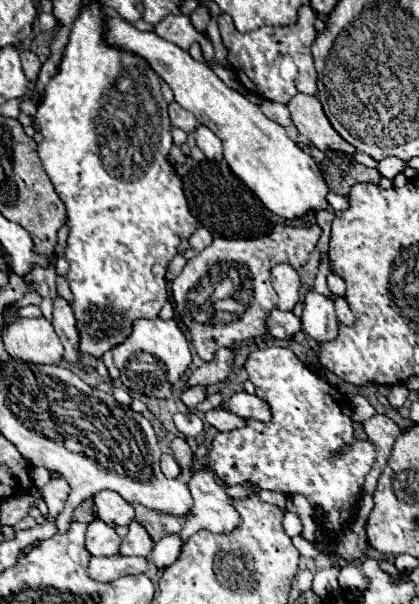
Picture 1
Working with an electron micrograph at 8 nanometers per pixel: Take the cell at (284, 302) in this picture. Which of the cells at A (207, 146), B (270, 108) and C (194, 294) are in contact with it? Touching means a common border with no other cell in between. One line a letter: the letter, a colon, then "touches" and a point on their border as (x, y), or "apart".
A: apart
B: apart
C: touches (270, 278)

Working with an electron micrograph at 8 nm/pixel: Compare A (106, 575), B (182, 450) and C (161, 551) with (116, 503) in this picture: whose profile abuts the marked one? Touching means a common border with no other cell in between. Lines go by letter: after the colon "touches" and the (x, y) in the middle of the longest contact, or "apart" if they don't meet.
A: apart
B: apart
C: apart

